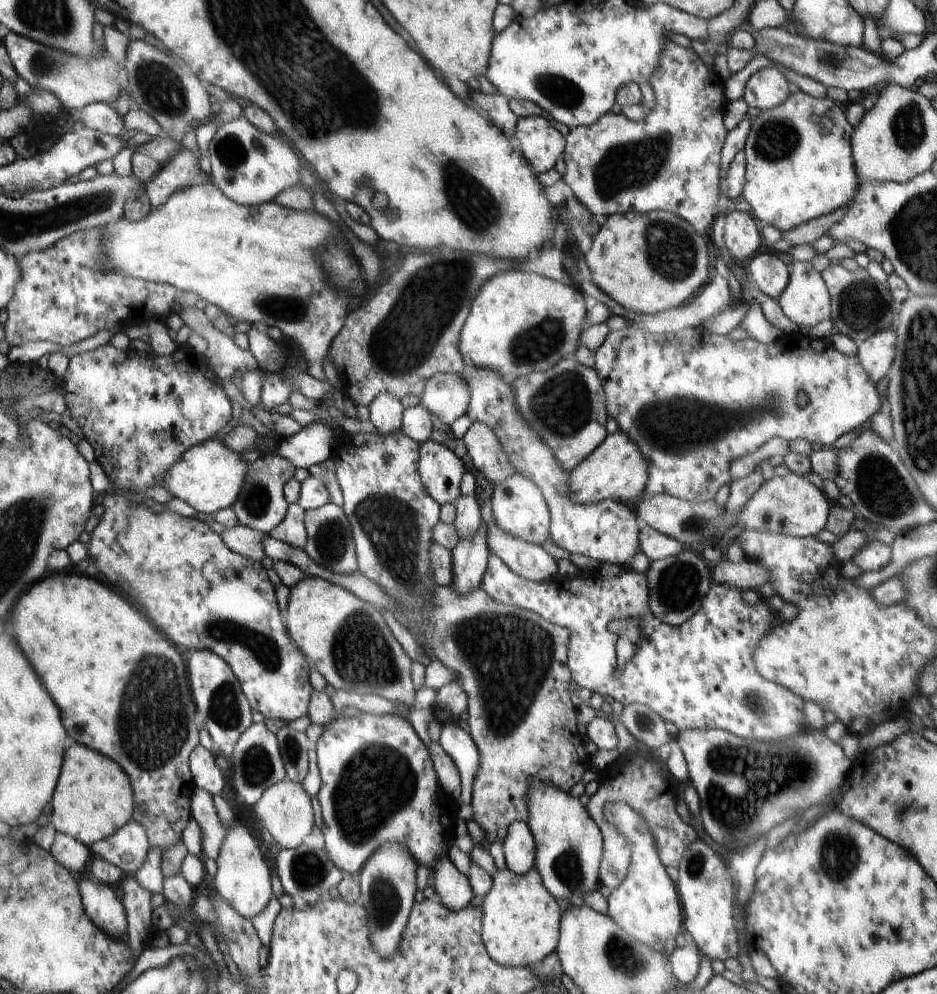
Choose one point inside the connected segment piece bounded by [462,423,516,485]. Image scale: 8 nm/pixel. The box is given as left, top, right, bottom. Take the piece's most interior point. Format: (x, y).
(488, 457)

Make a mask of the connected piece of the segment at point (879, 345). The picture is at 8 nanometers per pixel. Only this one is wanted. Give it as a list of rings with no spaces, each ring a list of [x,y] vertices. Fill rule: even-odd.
[[[887,326],[857,346],[857,357],[862,368],[875,384],[886,376],[892,366],[896,350],[894,328]]]

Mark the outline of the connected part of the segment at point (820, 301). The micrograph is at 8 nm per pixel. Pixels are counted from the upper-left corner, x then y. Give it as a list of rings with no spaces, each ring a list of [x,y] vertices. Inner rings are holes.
[[[795,260],[790,267],[788,284],[776,302],[786,318],[790,318],[798,327],[810,328],[832,318],[827,286],[811,262]]]

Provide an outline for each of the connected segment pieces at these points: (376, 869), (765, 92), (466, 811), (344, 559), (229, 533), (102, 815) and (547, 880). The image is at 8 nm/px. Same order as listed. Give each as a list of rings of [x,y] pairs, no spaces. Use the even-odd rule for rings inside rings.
[[[386,843],[376,849],[360,871],[361,905],[367,912],[367,927],[375,952],[388,958],[397,948],[411,908],[416,902],[417,862],[405,846]]]
[[[767,66],[749,78],[742,98],[749,107],[756,107],[761,111],[771,109],[790,96],[788,83],[775,66]]]
[[[442,724],[440,736],[438,740],[440,746],[456,763],[460,773],[461,796],[457,814],[460,817],[469,817],[473,814],[470,806],[472,783],[480,766],[478,749],[464,725]]]
[[[330,502],[314,510],[305,510],[306,554],[320,566],[335,573],[350,574],[358,570],[354,539],[351,526],[342,507]]]
[[[236,525],[226,529],[220,535],[222,542],[232,551],[253,561],[267,563],[266,553],[263,549],[263,539],[266,534],[254,530],[246,525]]]
[[[70,741],[65,748],[62,768],[51,801],[53,809],[49,824],[57,832],[71,836],[87,847],[112,836],[130,822],[136,812],[131,782],[122,767],[101,752],[74,741]]]
[[[530,781],[527,788],[528,820],[536,843],[535,869],[546,890],[556,900],[582,902],[585,892],[600,890],[599,868],[603,857],[603,836],[594,819],[579,798],[556,786],[542,786],[542,781]]]

